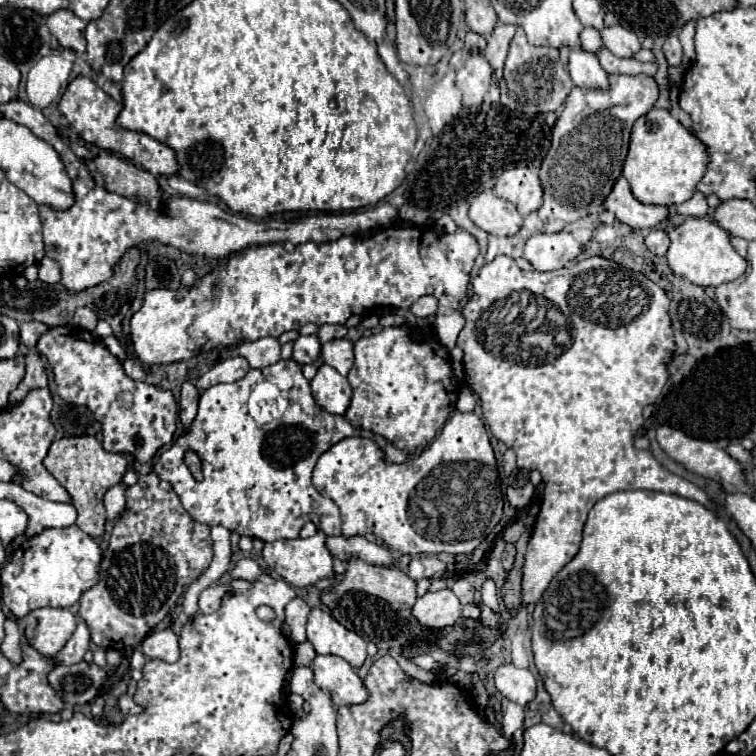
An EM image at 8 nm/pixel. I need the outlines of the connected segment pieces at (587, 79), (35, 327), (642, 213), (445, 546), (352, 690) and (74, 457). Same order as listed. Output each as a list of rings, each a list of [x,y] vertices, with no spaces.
[[[573,48],[569,54],[569,74],[577,88],[607,90],[607,72],[595,60],[593,52]]]
[[[23,322],[21,324],[21,344],[25,344],[25,346],[35,346],[37,344],[37,340],[39,340],[39,336],[45,332],[45,326],[43,324],[39,324],[39,322]]]
[[[623,176],[617,178],[613,190],[609,192],[609,196],[603,202],[603,208],[611,214],[615,214],[615,218],[619,218],[619,222],[631,226],[631,228],[653,228],[661,222],[667,220],[669,216],[669,208],[667,206],[647,206],[641,204],[639,200],[635,200],[631,196],[629,184]]]
[[[453,412],[435,440],[431,440],[425,450],[415,456],[415,460],[393,466],[385,460],[383,448],[371,438],[343,438],[317,460],[313,470],[313,486],[339,506],[343,536],[363,536],[373,532],[393,552],[409,556],[473,552],[501,520],[503,510],[503,494],[499,490],[501,482],[493,448],[481,418],[473,412]]]
[[[319,654],[311,664],[315,684],[331,696],[333,704],[361,704],[367,698],[363,680],[357,672],[339,656]]]
[[[81,436],[81,438],[55,440],[43,464],[55,476],[55,480],[71,494],[71,504],[77,510],[77,526],[91,538],[101,538],[105,534],[105,518],[107,518],[103,506],[103,494],[107,492],[107,488],[121,482],[127,470],[125,456],[107,452],[101,446],[101,442],[97,442],[93,436]]]

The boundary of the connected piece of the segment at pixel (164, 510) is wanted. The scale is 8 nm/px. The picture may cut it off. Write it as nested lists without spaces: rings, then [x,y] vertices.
[[[149,472],[141,476],[137,484],[127,488],[125,498],[127,508],[121,512],[119,520],[113,526],[109,548],[101,560],[99,582],[87,592],[83,592],[79,600],[79,616],[87,622],[91,640],[105,650],[123,650],[125,646],[141,644],[143,636],[147,636],[147,632],[151,632],[159,622],[163,622],[171,614],[171,608],[177,606],[185,586],[197,580],[213,558],[213,550],[209,546],[209,526],[199,524],[187,514],[169,482]]]

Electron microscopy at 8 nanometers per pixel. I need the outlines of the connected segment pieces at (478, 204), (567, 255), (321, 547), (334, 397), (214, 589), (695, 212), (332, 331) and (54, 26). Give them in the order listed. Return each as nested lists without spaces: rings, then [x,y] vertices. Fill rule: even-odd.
[[[491,190],[477,194],[469,206],[469,218],[481,230],[493,236],[511,236],[521,228],[521,216],[515,206],[497,198]]]
[[[569,232],[535,234],[527,240],[523,258],[527,258],[535,270],[549,272],[563,268],[567,262],[575,260],[581,252],[583,246]]]
[[[317,532],[311,538],[295,538],[295,540],[275,540],[271,544],[265,544],[263,548],[263,560],[265,564],[277,572],[287,584],[295,588],[307,588],[313,586],[317,580],[327,578],[333,574],[333,560],[329,554],[329,548],[325,546],[323,532]]]
[[[323,364],[311,380],[311,390],[321,408],[331,414],[345,414],[351,404],[351,384],[333,366]]]
[[[215,584],[215,586],[209,586],[201,592],[199,596],[199,610],[209,614],[209,612],[215,612],[219,610],[219,604],[221,600],[225,598],[225,594],[231,592],[231,586],[229,584]]]
[[[695,190],[695,194],[693,194],[687,202],[683,202],[683,204],[671,208],[671,214],[683,214],[683,216],[707,216],[707,210],[709,210],[709,206],[707,206],[705,196],[703,196],[699,190]]]
[[[323,324],[317,332],[321,344],[327,344],[329,340],[335,340],[335,338],[345,338],[345,334],[347,334],[347,328],[339,324]]]
[[[57,10],[47,16],[47,26],[51,34],[59,40],[63,48],[71,48],[77,54],[85,52],[85,22],[77,18],[71,10]]]

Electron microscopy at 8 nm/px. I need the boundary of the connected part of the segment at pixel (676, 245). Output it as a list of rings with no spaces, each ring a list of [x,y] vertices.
[[[687,218],[683,224],[671,228],[667,234],[671,240],[671,246],[665,254],[667,264],[677,276],[683,276],[691,284],[697,284],[703,288],[719,286],[723,282],[731,282],[739,278],[747,268],[745,258],[741,258],[733,250],[729,242],[729,234],[709,218]]]

